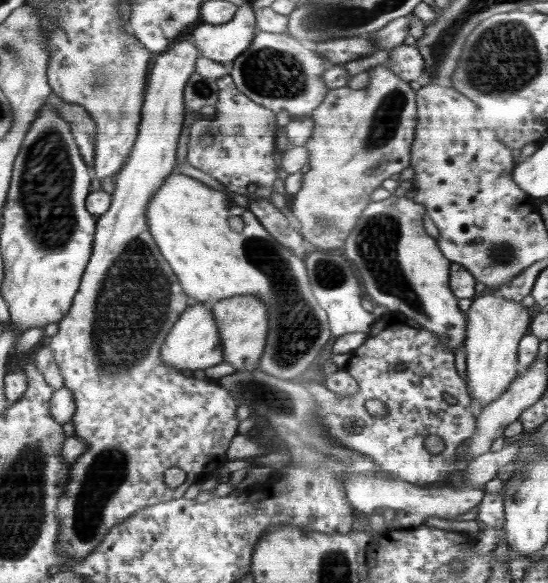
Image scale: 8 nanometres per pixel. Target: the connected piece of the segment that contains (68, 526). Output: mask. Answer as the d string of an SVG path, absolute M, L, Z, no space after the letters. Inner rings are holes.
M190 34L185 39L181 39L179 43L176 43L172 49L159 52L157 59L154 60L152 75L150 75L148 83L148 91L145 93L143 111L141 111L140 134L137 135L136 144L132 148L132 154L129 155L129 158L124 163L124 168L120 171L120 174L114 177L115 189L112 193L109 209L103 215L97 217L97 247L93 247L93 263L88 263L89 271L84 271L85 283L80 283L81 295L77 295L77 303L72 303L73 315L66 315L59 322L59 332L51 336L51 341L46 346L53 352L65 388L69 388L71 393L73 393L76 403L76 410L72 417L74 433L86 445L86 450L74 461L74 464L70 465L67 485L65 485L65 495L62 495L57 500L55 510L55 517L60 520L56 552L62 555L66 561L73 561L73 565L88 557L90 553L93 553L96 547L104 541L106 535L110 533L110 529L132 517L131 513L133 511L140 511L157 503L179 499L183 497L185 491L193 483L209 478L217 469L225 465L227 463L227 449L231 445L231 439L237 435L237 427L239 427L239 421L235 419L235 407L237 407L238 400L235 398L235 395L229 392L229 389L211 385L211 380L208 378L199 380L198 378L187 377L181 374L180 370L165 365L163 359L160 358L160 351L163 349L165 338L171 333L172 327L180 318L180 315L187 310L189 297L185 295L184 291L181 291L180 278L172 270L172 266L164 256L161 255L160 249L152 239L147 211L150 201L156 195L156 191L163 186L165 178L173 173L176 167L176 150L179 137L181 136L181 127L184 123L184 114L187 109L184 101L184 87L187 85L188 79L196 73L196 59L199 57L201 57L200 50L196 47L195 39ZM170 467L179 467L185 475L182 484L177 488L170 488L163 482L165 470Z

